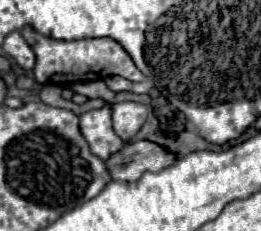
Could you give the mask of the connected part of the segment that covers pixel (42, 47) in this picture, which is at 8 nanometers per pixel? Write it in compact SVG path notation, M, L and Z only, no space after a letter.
M24 27L22 35L26 43L34 49L36 53L36 67L34 67L34 79L38 83L48 83L54 81L56 85L68 85L68 83L78 83L78 81L88 81L88 79L104 79L110 75L120 75L128 81L144 81L144 75L140 69L134 65L130 55L124 51L120 43L114 39L102 37L102 39L76 39L76 41L60 41L60 39L50 39L32 27Z

